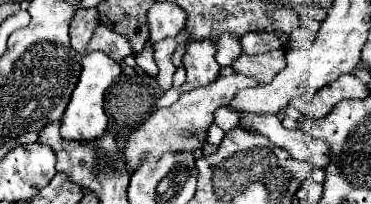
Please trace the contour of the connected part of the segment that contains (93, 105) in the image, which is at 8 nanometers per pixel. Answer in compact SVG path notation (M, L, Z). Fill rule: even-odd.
M89 51L87 55L83 55L81 61L81 75L77 81L77 87L71 95L71 101L63 113L61 119L61 137L65 139L77 139L77 141L91 141L97 139L105 133L107 129L107 115L103 111L103 103L105 103L105 91L117 81L117 77L121 75L121 65L117 61L113 61L107 53L101 51Z

